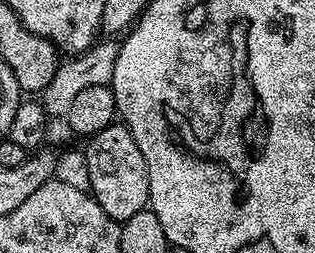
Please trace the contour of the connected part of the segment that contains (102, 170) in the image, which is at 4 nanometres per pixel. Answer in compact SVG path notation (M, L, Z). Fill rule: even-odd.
M122 124L106 126L101 132L90 135L88 146L85 146L87 167L89 168L89 191L91 197L105 208L105 212L117 223L124 223L129 216L137 216L137 212L148 209L151 197L149 196L149 172L145 168L145 156L141 156L141 148L137 148L137 140L133 140L131 131Z

